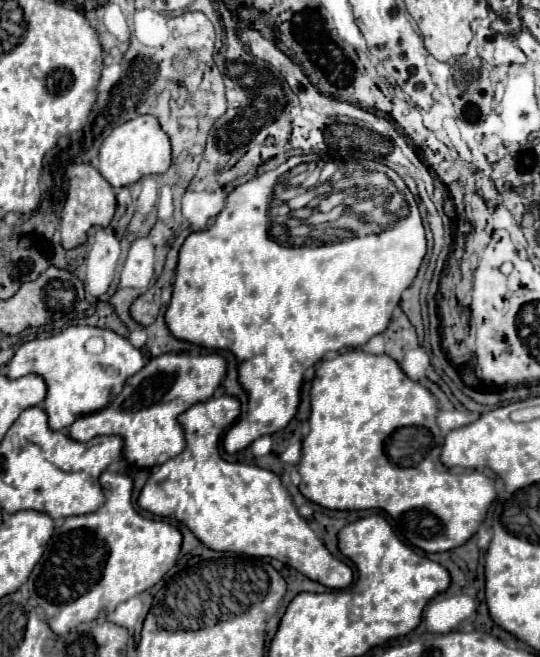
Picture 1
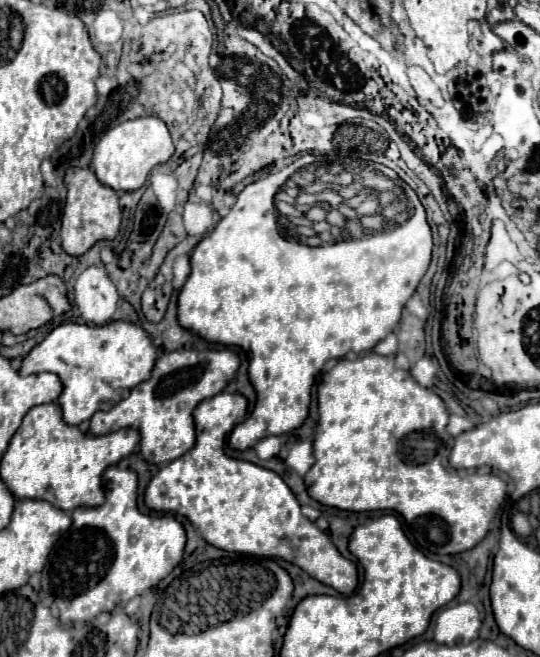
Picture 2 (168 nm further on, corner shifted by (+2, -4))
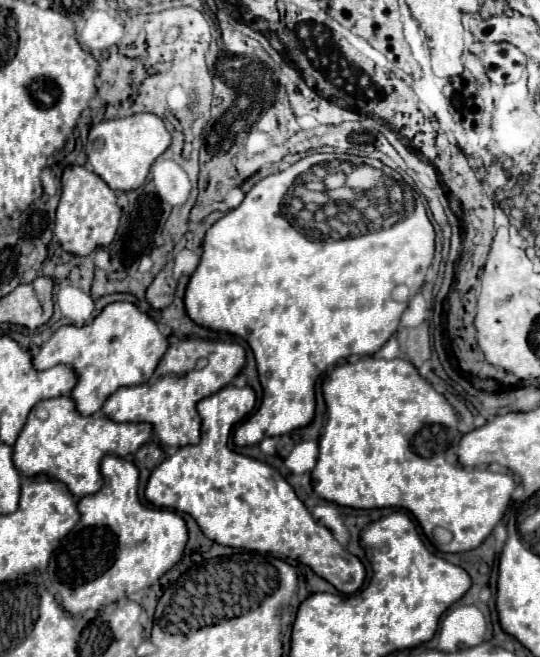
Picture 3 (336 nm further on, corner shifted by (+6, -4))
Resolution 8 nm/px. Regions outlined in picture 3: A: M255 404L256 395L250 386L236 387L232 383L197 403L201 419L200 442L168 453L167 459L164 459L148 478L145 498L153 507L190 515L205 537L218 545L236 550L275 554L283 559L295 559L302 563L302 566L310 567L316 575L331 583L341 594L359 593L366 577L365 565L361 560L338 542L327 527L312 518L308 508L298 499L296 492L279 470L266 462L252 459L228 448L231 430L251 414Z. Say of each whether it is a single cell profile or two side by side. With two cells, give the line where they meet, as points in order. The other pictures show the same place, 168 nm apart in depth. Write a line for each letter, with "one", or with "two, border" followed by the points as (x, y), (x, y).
A: one

